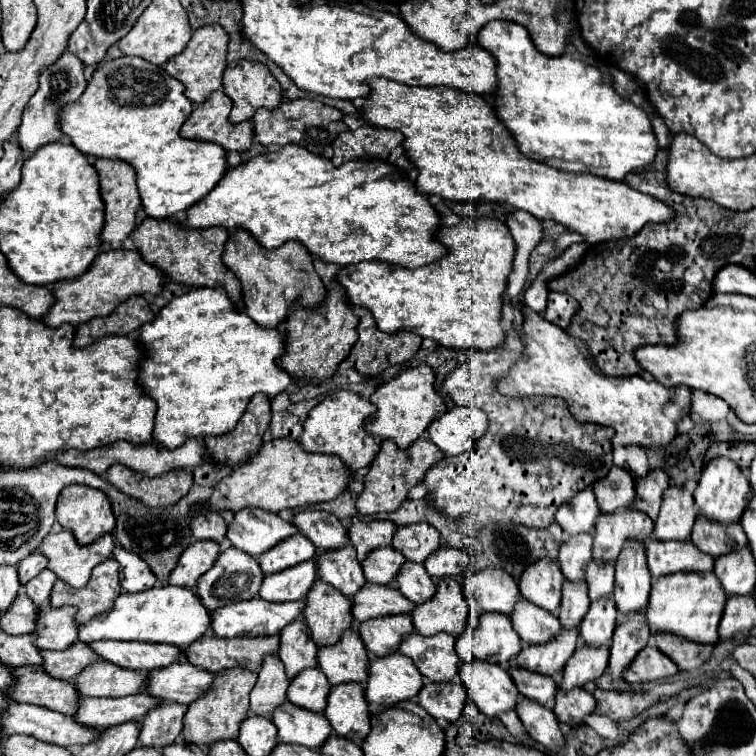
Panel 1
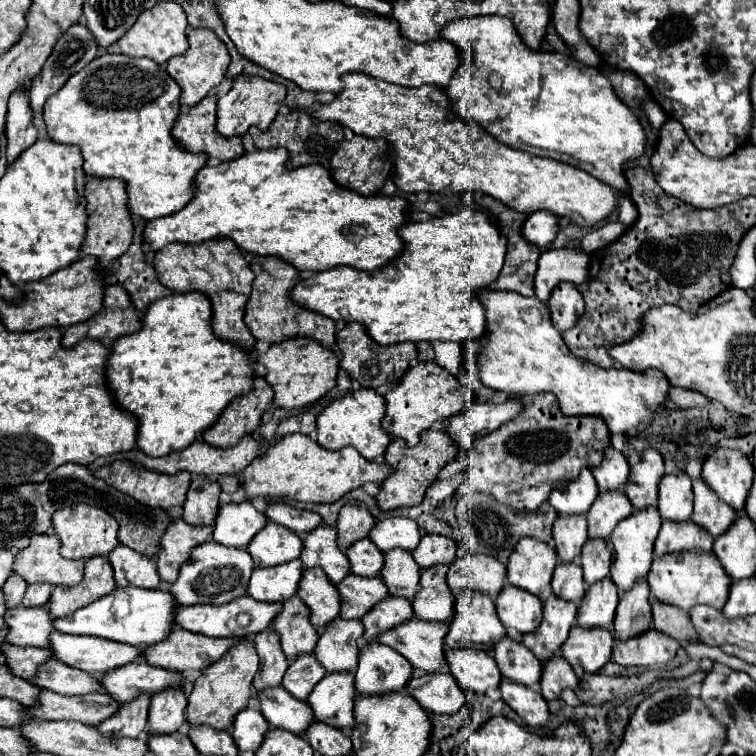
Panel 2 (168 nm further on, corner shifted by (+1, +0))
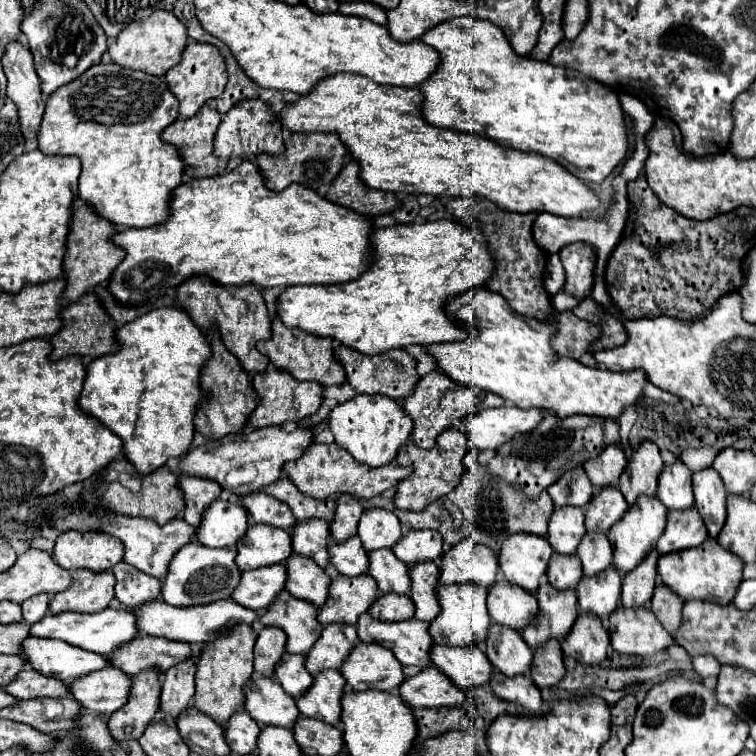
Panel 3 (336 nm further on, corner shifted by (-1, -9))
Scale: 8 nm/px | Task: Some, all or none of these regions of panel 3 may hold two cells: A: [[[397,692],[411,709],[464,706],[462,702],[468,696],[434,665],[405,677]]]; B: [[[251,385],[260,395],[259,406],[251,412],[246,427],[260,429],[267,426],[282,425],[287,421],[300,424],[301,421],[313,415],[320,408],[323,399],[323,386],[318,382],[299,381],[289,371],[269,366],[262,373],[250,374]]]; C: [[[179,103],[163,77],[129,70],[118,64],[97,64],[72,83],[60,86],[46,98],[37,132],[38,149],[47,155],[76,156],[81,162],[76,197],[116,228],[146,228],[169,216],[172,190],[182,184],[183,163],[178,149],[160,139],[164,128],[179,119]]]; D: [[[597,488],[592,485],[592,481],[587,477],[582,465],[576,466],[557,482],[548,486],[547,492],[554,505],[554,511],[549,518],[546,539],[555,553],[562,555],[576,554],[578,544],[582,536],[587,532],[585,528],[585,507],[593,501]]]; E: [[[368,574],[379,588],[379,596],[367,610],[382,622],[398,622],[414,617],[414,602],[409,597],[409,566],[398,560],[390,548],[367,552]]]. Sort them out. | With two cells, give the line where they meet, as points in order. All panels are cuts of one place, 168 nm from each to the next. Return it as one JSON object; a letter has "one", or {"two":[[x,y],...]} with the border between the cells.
{"A":"one","B":"one","C":"one","D":{"two":[[554,507],[574,505],[584,509]]},"E":{"two":[[379,593],[395,592],[408,595]]}}

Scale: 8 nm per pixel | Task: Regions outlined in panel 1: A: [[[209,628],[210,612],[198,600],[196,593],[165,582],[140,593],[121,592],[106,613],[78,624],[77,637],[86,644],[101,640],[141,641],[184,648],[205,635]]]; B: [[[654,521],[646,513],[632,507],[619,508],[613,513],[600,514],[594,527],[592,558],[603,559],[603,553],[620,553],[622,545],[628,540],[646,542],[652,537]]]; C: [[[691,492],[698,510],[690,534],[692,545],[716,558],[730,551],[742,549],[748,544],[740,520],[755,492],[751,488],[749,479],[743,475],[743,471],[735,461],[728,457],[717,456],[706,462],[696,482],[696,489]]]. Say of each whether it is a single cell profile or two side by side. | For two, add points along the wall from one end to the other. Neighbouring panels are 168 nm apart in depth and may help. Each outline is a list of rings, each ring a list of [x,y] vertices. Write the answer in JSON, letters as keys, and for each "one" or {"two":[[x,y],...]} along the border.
{"A":"one","B":"one","C":{"two":[[698,512],[700,511],[715,520],[725,522],[739,521]]}}

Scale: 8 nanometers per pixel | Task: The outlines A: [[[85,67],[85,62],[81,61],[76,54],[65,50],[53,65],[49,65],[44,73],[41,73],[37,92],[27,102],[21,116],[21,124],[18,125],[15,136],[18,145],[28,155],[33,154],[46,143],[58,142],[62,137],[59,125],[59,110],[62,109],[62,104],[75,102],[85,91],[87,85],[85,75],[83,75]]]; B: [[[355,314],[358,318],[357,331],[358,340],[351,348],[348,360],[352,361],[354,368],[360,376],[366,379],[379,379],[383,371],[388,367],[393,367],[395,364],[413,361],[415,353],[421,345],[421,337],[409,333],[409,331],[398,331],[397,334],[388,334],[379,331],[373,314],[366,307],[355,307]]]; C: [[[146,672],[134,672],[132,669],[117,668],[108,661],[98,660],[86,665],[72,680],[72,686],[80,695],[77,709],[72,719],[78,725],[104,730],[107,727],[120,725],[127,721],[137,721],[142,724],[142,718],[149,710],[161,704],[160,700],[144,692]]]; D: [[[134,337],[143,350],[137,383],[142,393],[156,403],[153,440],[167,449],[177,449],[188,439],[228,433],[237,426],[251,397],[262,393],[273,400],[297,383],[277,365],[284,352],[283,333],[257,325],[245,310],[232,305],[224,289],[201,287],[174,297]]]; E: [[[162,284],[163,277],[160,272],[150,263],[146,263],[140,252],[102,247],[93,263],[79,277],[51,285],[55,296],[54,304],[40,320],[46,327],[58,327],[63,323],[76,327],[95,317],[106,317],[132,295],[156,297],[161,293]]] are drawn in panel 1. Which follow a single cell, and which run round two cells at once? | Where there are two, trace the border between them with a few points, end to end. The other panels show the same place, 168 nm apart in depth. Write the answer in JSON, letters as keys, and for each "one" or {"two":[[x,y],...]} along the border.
{"A":"one","B":"one","C":{"two":[[143,692],[137,691],[118,697],[80,696]]},"D":"one","E":"one"}

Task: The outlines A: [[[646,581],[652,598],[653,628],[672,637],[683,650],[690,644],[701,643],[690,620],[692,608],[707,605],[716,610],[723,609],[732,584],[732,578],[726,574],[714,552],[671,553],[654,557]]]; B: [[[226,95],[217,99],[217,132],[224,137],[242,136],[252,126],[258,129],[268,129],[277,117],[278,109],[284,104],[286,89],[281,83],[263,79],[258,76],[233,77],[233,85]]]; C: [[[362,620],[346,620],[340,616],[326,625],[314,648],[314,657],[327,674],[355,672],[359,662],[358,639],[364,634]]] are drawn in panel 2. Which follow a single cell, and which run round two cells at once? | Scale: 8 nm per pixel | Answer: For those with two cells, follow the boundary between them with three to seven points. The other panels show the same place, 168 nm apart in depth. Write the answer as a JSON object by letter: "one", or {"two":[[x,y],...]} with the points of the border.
{"A":{"two":[[652,601],[671,604],[681,608],[688,614]]},"B":"one","C":"one"}

